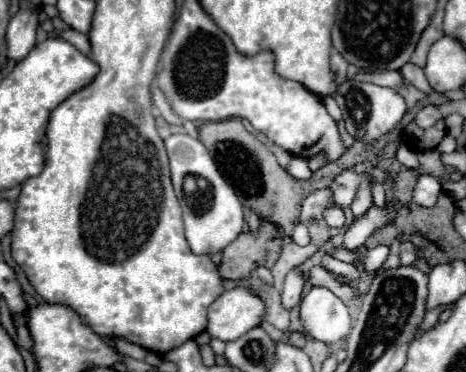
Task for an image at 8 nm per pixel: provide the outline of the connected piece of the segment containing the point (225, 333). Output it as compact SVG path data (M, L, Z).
M234 288L218 296L208 308L206 332L210 338L236 340L250 328L258 326L264 316L264 304L246 288Z

